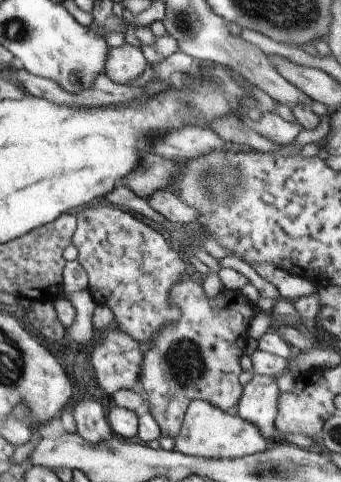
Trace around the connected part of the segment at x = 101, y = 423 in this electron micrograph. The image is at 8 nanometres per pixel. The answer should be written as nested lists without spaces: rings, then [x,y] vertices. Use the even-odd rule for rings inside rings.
[[[88,398],[78,403],[73,416],[77,426],[76,432],[92,444],[104,443],[116,436],[98,400]]]

